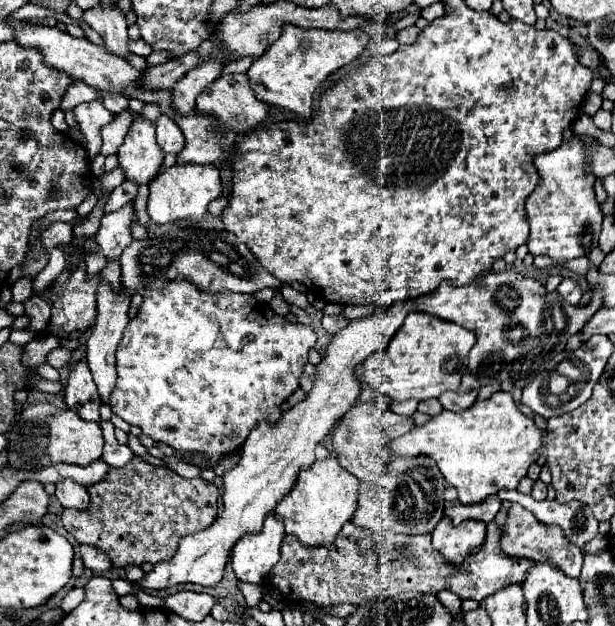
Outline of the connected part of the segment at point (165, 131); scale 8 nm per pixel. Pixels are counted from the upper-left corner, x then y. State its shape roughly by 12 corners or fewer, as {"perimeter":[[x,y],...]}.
{"perimeter":[[166,115],[154,121],[156,139],[164,153],[180,153],[184,135]]}

